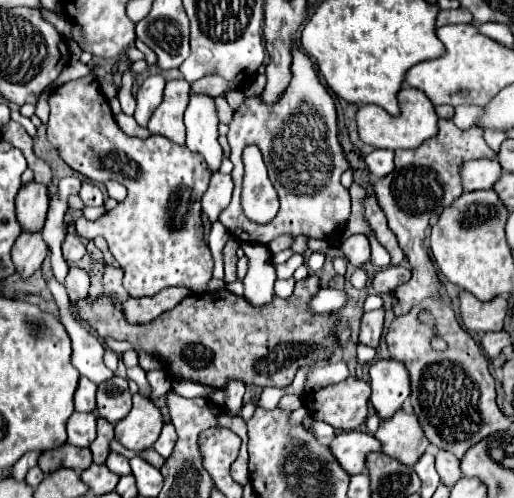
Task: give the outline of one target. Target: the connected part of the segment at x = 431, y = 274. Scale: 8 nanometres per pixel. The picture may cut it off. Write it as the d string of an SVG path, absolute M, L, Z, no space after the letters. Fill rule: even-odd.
M440 119L438 135L432 139L426 139L418 149L414 149L412 159L408 157L406 151L398 151L396 169L382 179L370 181L374 197L378 199L380 209L384 211L384 215L388 219L388 227L394 231L402 251L406 253L406 257L412 265L412 279L394 291L392 309L395 316L408 313L422 299L426 299L438 291L438 285L440 285L438 273L428 257L428 251L422 247L426 229L430 225L430 211L432 211L432 215L438 215L440 211L446 209L446 205L450 205L454 199L458 199L462 195L462 183L460 183L458 169L464 161L492 159L492 157L496 157L496 153L492 153L492 149L484 143L480 127L462 131L452 121ZM396 181L398 181L398 203L396 203L396 191L394 191Z

